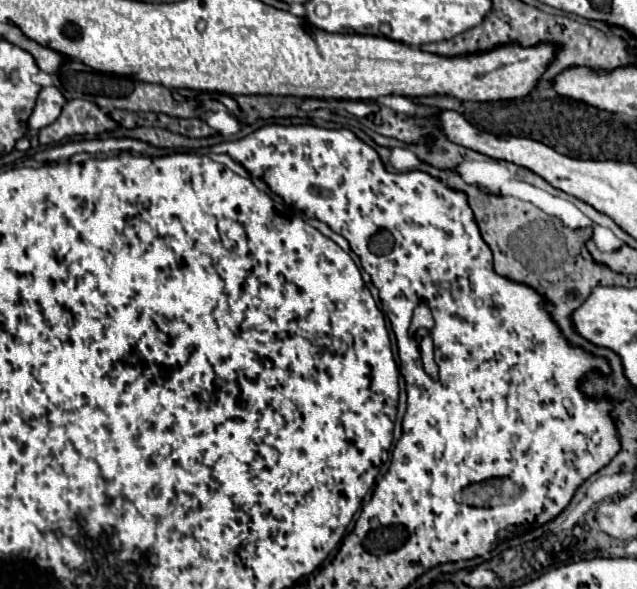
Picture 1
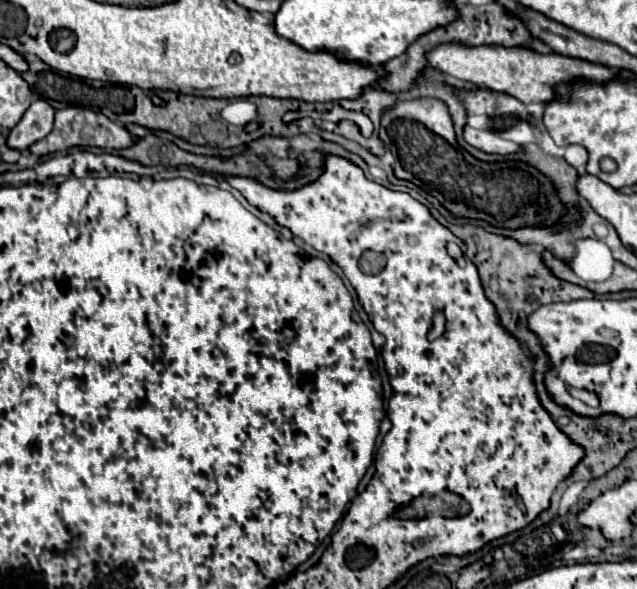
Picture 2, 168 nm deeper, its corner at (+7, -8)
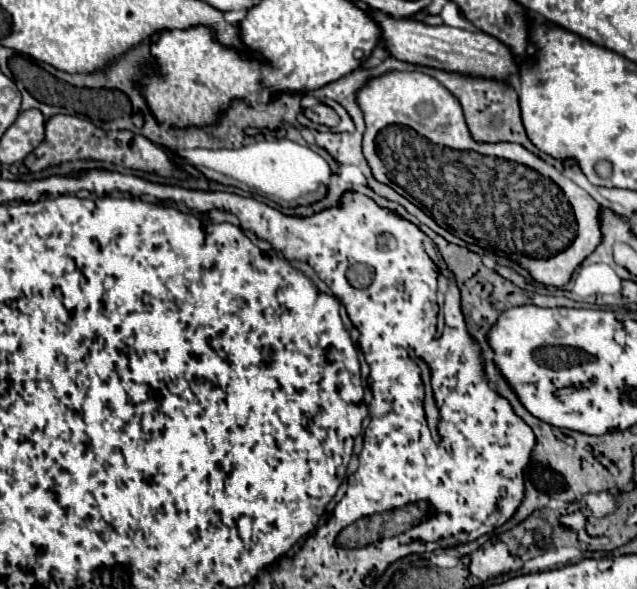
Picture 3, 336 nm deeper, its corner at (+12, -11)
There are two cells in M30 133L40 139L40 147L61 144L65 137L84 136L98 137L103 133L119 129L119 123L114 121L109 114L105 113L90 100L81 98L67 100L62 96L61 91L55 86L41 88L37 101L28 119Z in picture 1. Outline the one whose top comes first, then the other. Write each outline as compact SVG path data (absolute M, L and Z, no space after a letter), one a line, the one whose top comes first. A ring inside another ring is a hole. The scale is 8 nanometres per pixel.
M55 86L41 88L37 101L28 119L30 133L35 134L58 119L67 99Z
M77 98L67 100L58 119L40 129L35 137L40 139L40 147L47 147L61 144L65 137L98 137L116 129L119 129L119 123L96 103Z

